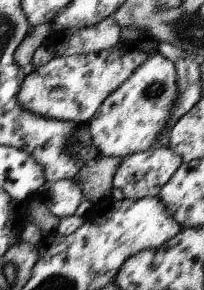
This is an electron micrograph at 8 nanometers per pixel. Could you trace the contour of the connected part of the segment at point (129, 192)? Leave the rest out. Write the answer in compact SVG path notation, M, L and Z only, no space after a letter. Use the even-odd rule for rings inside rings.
M169 146L159 149L148 149L124 157L113 176L113 188L120 188L124 198L138 200L144 197L158 197L162 187L180 168L183 160Z

